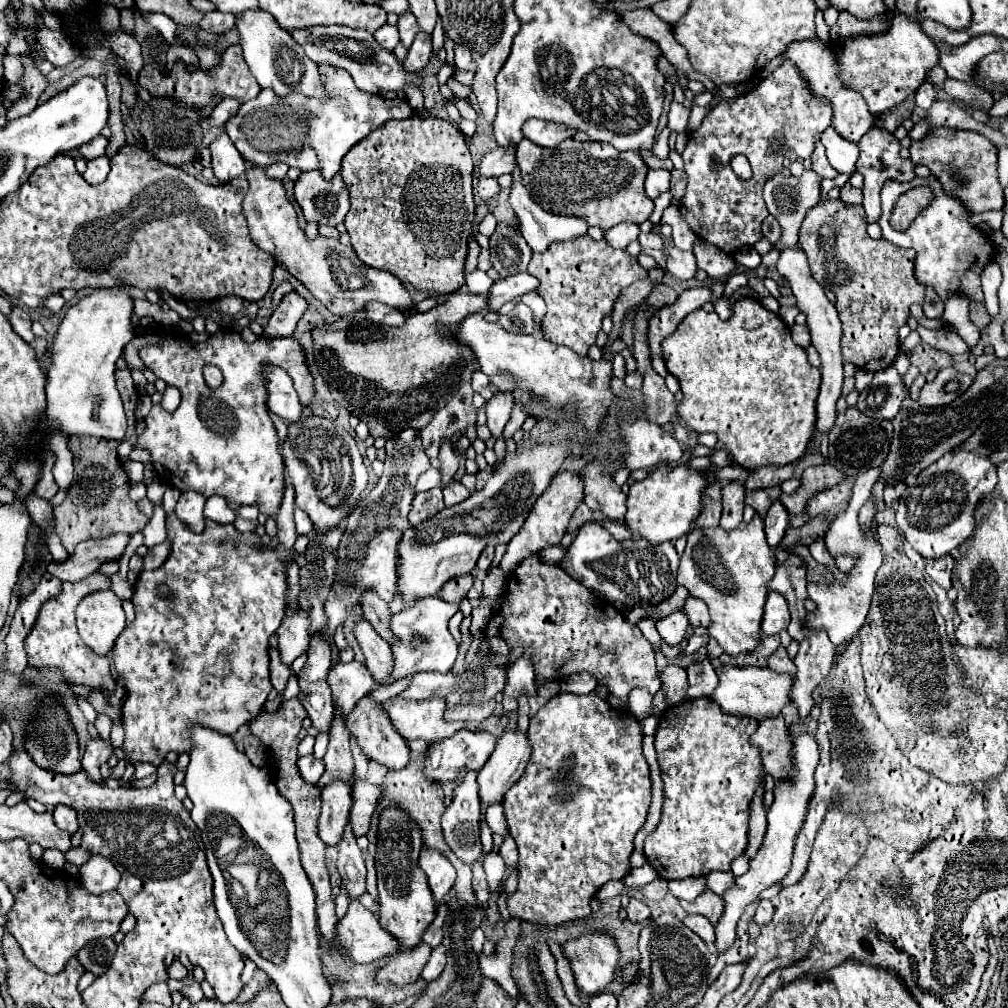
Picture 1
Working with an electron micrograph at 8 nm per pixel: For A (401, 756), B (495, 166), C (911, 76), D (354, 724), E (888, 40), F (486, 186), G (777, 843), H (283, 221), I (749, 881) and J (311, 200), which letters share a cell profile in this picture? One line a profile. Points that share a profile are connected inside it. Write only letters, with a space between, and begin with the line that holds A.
A D
B
C E
F
G I
H
J

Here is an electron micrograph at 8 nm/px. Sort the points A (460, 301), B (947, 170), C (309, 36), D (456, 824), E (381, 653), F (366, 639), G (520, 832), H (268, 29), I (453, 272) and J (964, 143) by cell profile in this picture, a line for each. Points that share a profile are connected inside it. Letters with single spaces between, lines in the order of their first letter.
A
B J
C
D
E F
G
H
I

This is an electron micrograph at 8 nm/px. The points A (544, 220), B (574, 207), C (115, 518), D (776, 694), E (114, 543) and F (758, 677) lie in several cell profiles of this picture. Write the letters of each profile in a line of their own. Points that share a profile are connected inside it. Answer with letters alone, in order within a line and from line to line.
A
B
C
D F
E

